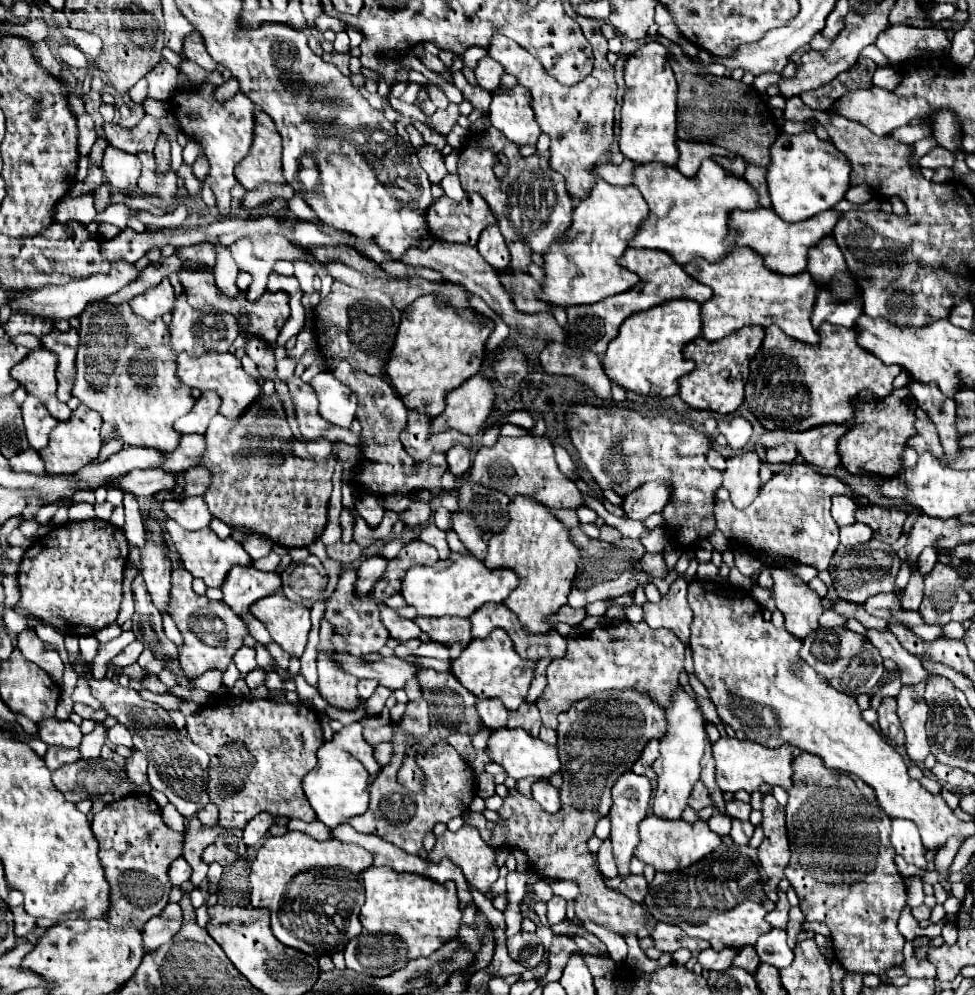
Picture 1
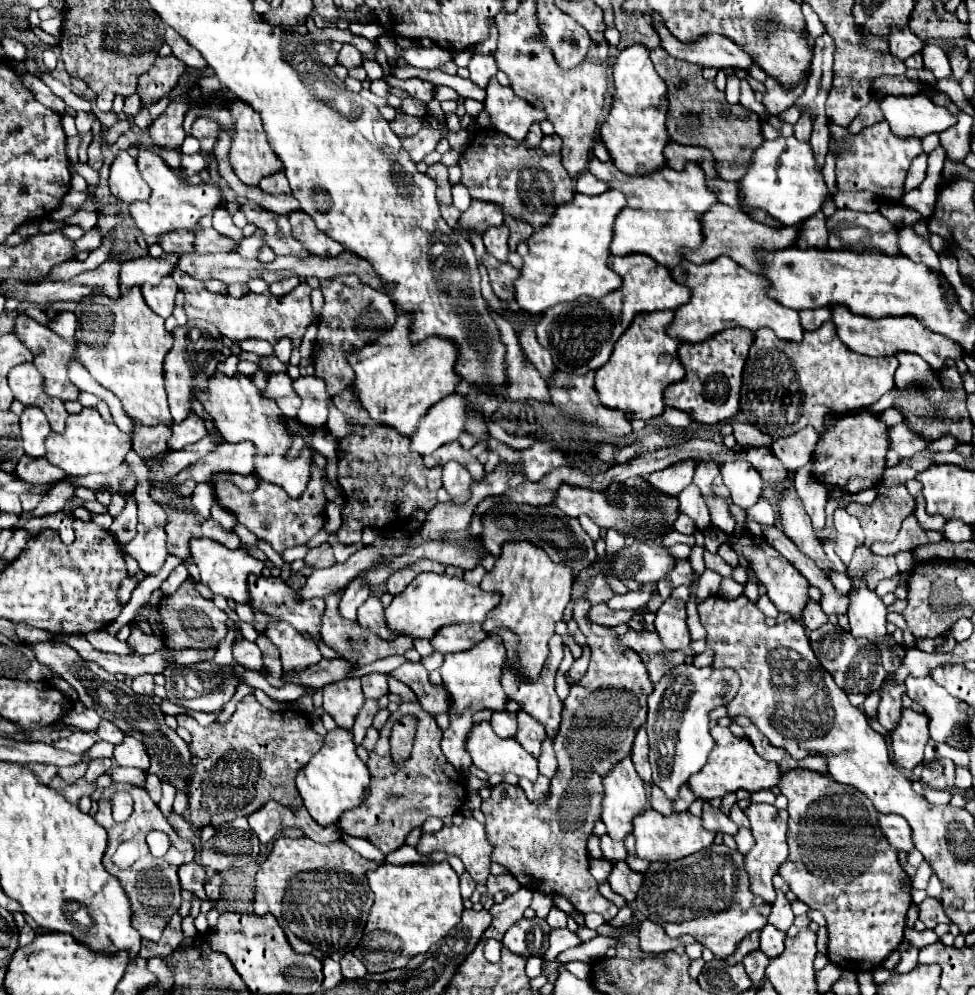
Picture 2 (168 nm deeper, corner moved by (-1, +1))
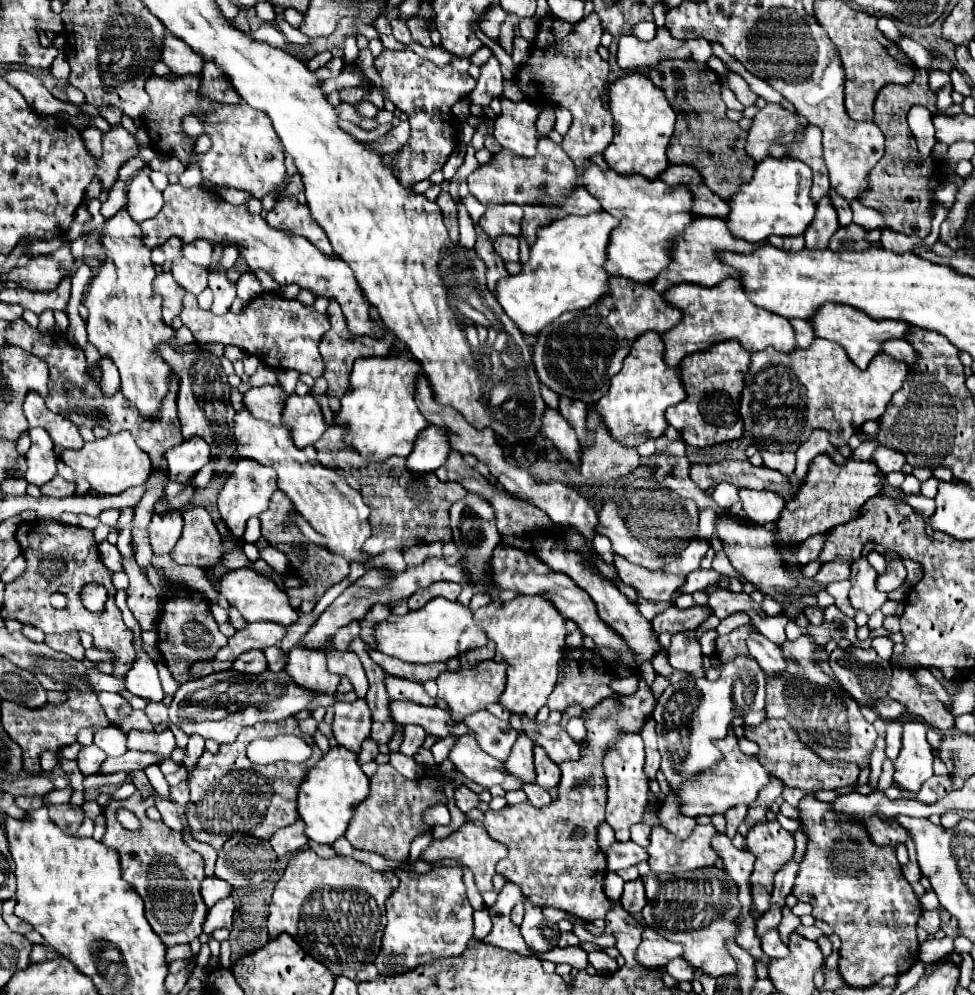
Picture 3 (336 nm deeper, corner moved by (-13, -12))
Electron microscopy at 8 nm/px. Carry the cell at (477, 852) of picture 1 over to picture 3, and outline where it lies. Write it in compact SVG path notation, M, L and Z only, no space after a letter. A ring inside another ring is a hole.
M464 823L458 831L454 831L450 837L442 839L442 841L432 841L428 849L422 851L420 859L422 861L428 861L428 863L434 863L434 861L442 861L442 859L456 859L460 861L464 867L468 867L472 873L474 873L474 881L476 881L476 887L480 889L480 893L484 891L492 891L494 885L492 885L492 877L496 873L496 863L500 859L504 859L508 853L508 849L494 841L484 827L478 827L474 823Z

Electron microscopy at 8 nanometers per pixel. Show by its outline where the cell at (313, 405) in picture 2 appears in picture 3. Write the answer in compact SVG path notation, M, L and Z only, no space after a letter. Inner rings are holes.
M312 395L288 397L284 407L284 425L290 429L292 439L298 447L314 445L328 429L322 407L312 399Z

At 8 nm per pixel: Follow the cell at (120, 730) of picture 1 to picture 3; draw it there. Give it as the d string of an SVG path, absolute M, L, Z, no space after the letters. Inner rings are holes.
M108 725L94 733L94 745L98 745L108 757L118 757L120 753L126 753L126 733L118 729L116 725Z

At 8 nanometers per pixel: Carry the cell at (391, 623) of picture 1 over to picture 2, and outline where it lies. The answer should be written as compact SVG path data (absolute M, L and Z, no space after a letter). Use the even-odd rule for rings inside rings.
M370 596L360 608L358 608L358 624L366 630L370 630L376 636L382 636L386 640L392 638L392 632L384 628L384 612L382 602L376 596Z

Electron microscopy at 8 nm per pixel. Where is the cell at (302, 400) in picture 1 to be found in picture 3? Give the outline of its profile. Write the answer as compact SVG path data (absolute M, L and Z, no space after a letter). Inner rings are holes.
M280 385L252 387L244 393L244 405L250 409L250 413L256 419L268 421L272 425L282 425L282 413L284 413L286 399L288 397Z

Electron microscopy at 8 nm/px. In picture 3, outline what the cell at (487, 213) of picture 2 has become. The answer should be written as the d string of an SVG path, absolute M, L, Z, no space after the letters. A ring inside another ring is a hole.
M502 205L494 209L486 209L480 219L480 227L494 241L500 235L520 235L520 219L522 207L518 205Z

